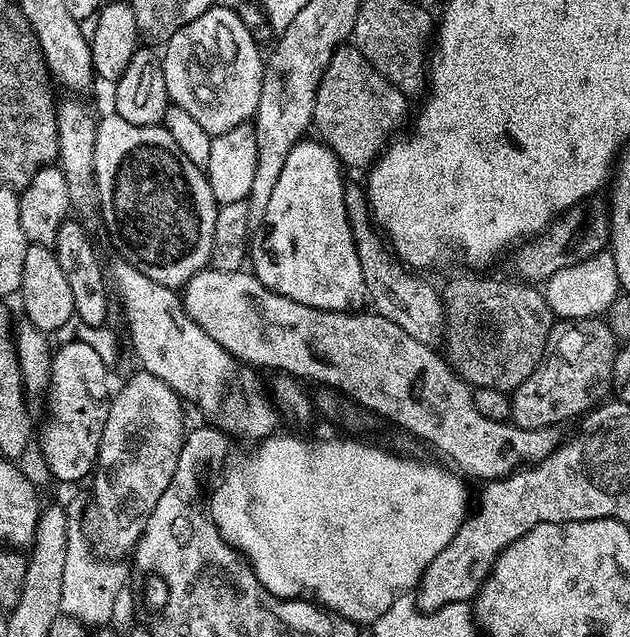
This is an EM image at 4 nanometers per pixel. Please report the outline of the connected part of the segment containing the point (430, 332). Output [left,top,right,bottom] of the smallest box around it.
[344,187,446,345]

